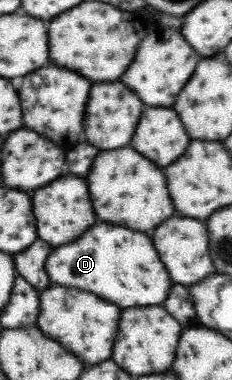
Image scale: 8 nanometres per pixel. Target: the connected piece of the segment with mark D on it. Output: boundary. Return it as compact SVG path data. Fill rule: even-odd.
M95 224L79 240L71 244L63 244L59 248L52 248L53 252L45 260L45 271L53 285L79 288L97 294L111 304L121 308L129 306L151 306L161 304L167 298L167 290L171 290L171 278L163 268L159 254L149 236L143 232L133 232L121 226L111 224ZM115 258L115 260L113 260ZM113 266L123 266L115 268ZM131 266L133 268L131 268Z

